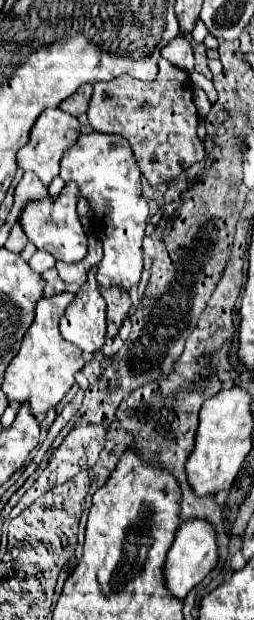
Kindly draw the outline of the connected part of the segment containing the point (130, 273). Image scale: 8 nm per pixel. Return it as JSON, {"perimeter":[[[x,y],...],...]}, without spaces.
{"perimeter":[[[82,134],[74,148],[70,148],[62,158],[60,178],[64,182],[76,182],[80,196],[88,200],[88,206],[94,212],[98,236],[104,248],[104,258],[98,264],[96,274],[98,284],[116,284],[130,290],[138,284],[142,274],[142,238],[148,222],[148,204],[142,198],[140,170],[130,144],[120,134]]]}

